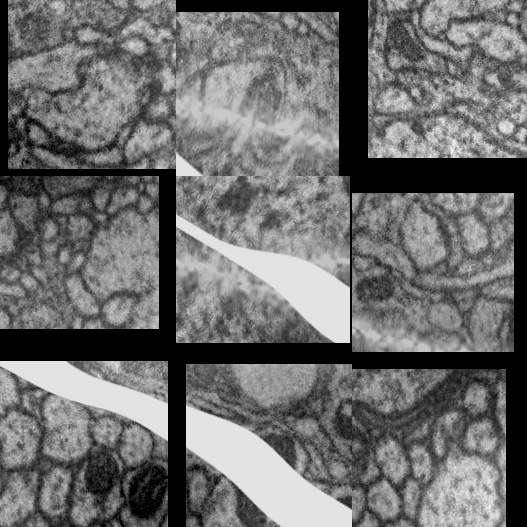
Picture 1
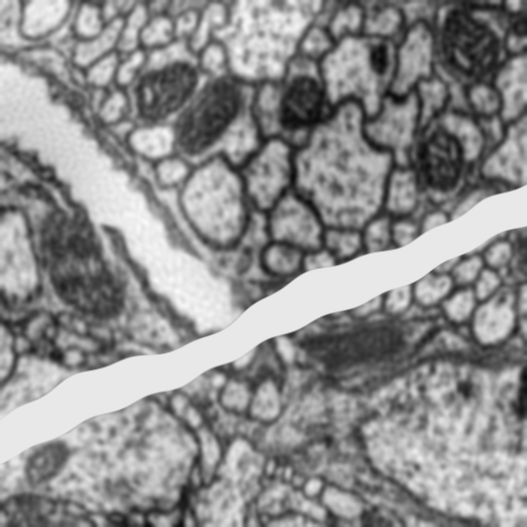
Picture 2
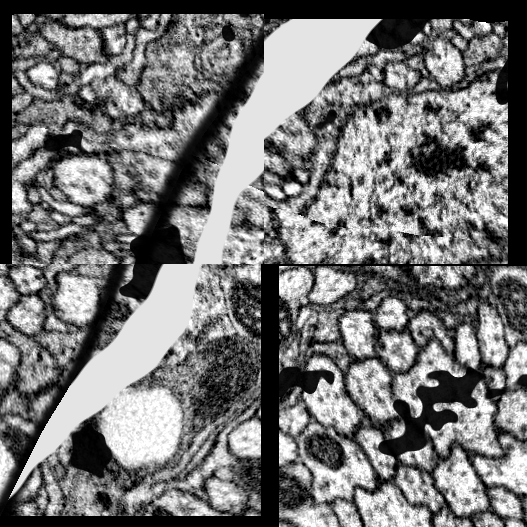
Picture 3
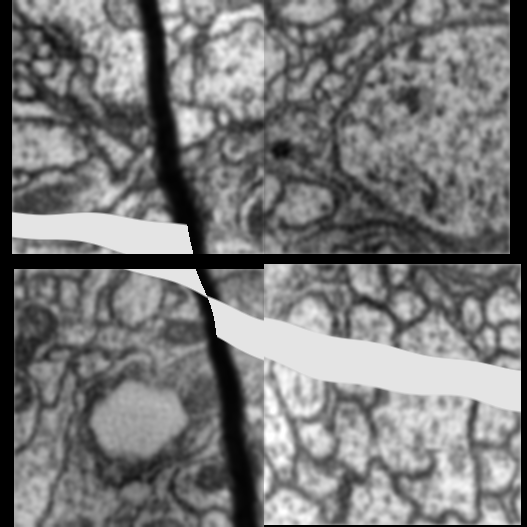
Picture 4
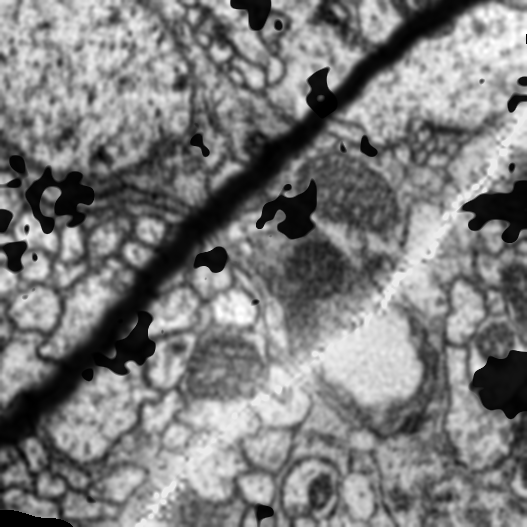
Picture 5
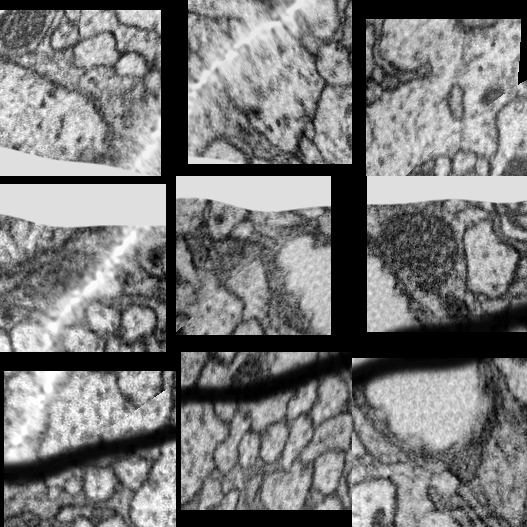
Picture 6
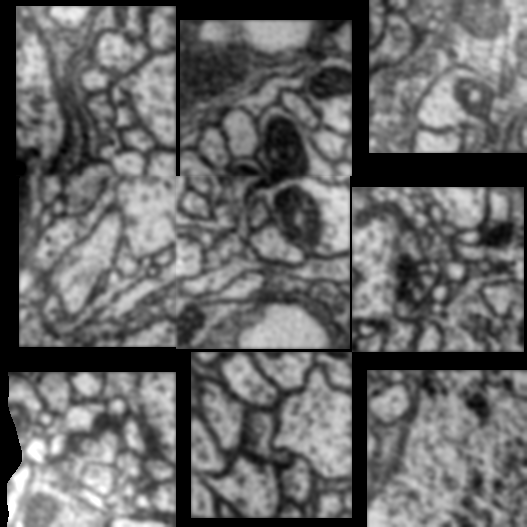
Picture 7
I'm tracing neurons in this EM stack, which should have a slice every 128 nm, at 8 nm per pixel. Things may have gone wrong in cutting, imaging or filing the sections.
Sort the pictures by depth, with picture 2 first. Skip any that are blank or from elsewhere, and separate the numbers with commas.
2, 6, 5, 4, 7, 1, 3

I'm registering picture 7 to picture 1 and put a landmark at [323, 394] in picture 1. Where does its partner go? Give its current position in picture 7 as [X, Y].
[329, 344]

